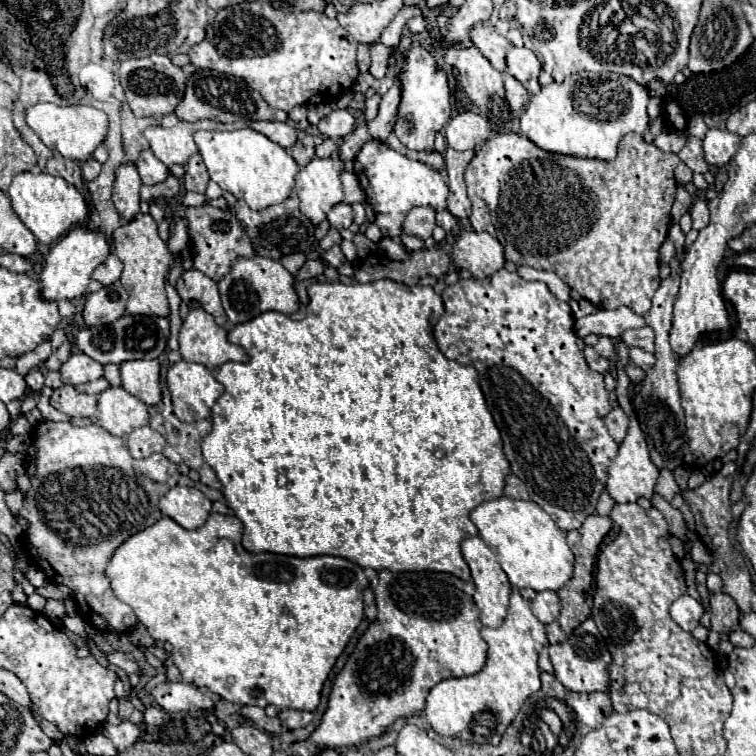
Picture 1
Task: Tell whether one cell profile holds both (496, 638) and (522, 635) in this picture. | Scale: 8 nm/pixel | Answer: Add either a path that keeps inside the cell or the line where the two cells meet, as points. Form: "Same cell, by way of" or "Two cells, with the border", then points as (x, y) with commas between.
Same cell, by way of (510, 639)

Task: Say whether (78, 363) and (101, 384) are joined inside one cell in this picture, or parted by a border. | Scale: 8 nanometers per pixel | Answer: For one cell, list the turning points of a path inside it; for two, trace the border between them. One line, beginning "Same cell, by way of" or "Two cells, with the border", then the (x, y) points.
Two cells, with the border (76, 388), (78, 385), (81, 385), (82, 383), (87, 383), (88, 381), (95, 381), (96, 379), (99, 379), (103, 376)

